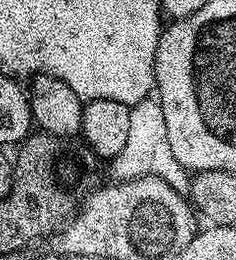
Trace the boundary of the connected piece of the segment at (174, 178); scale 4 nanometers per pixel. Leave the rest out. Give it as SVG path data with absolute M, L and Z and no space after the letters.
M148 97L130 106L128 140L125 149L110 160L108 167L114 180L140 179L143 176L153 176L165 180L174 191L185 195L190 192L190 174L184 170L180 162L173 157L173 149L169 146L169 137L166 132L164 110L158 100Z

